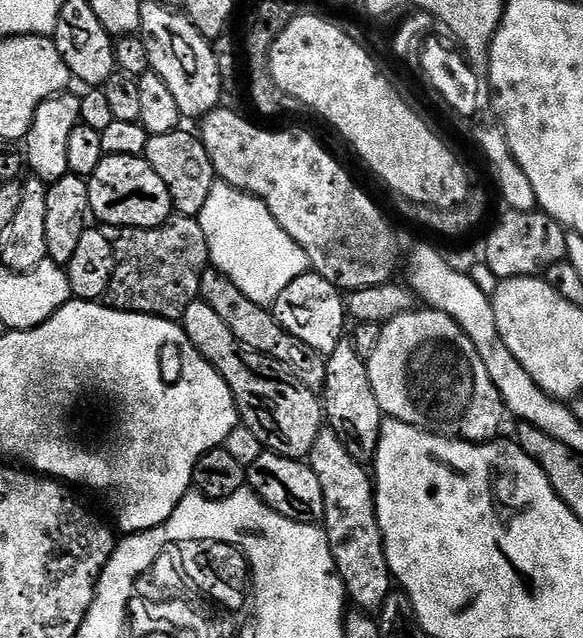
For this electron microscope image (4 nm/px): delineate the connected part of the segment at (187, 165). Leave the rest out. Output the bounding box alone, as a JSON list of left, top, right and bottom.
[142,128,218,216]

